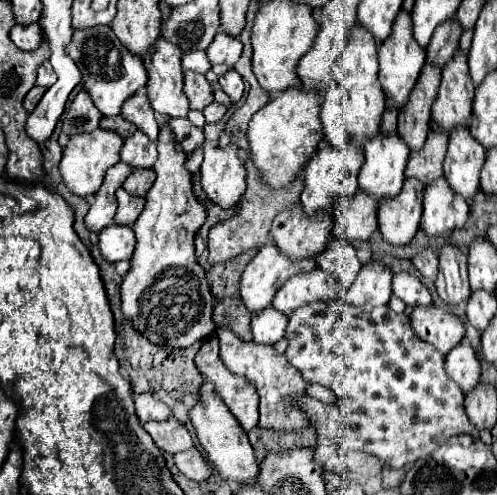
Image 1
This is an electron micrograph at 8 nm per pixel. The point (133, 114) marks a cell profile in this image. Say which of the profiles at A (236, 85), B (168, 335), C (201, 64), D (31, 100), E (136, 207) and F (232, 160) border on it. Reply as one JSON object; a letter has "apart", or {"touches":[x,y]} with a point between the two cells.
{"A":"apart","B":{"touches":[158,130]},"C":"apart","D":"apart","E":"apart","F":"apart"}

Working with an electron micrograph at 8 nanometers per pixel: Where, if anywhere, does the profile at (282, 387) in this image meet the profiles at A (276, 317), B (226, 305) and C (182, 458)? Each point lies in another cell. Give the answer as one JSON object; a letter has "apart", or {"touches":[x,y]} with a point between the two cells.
{"A":{"touches":[261,343]},"B":{"touches":[234,332]},"C":"apart"}

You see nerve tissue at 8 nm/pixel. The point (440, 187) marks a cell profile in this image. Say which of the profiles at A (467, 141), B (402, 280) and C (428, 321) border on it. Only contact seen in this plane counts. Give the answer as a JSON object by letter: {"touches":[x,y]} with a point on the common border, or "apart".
{"A":{"touches":[454,190]},"B":"apart","C":"apart"}

